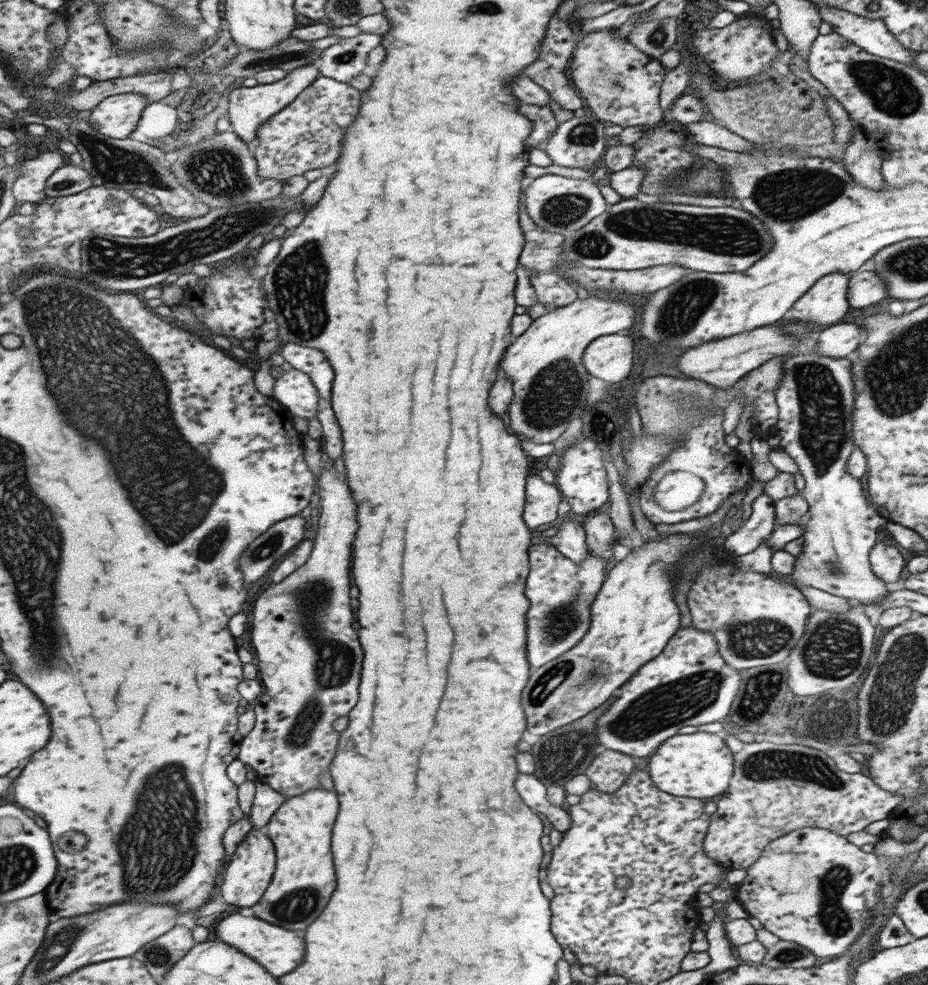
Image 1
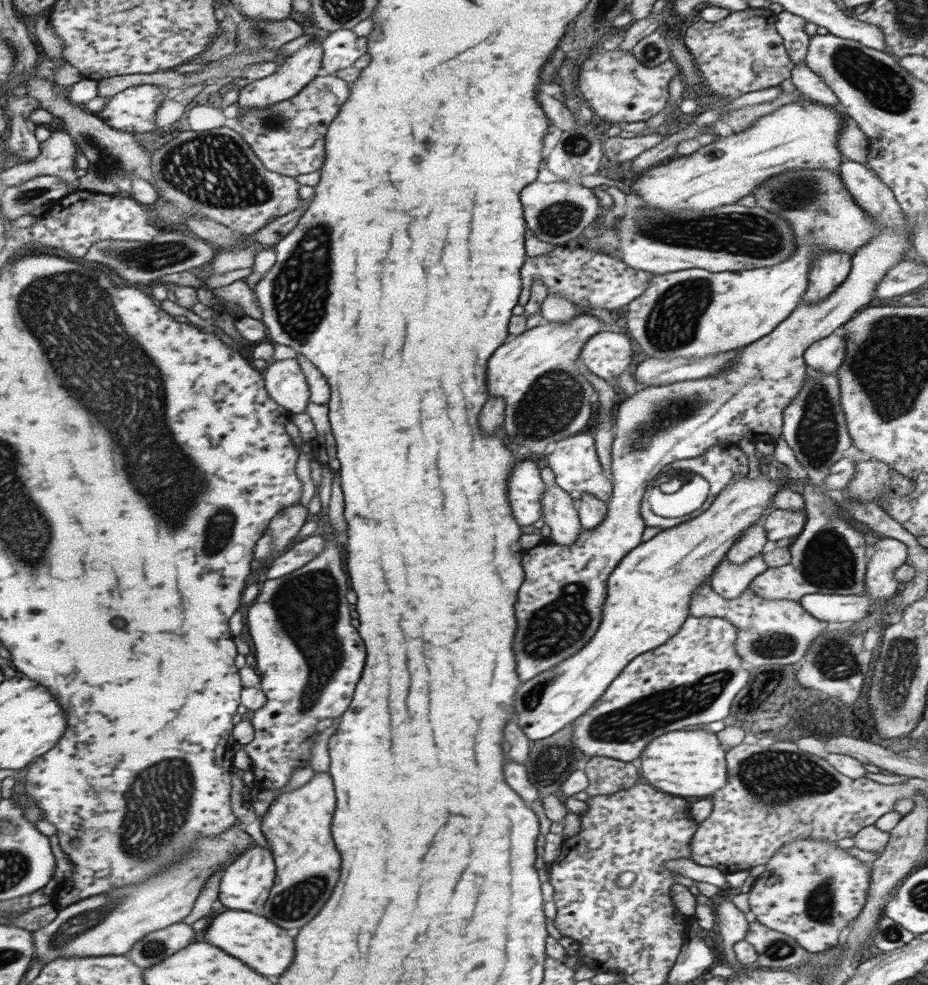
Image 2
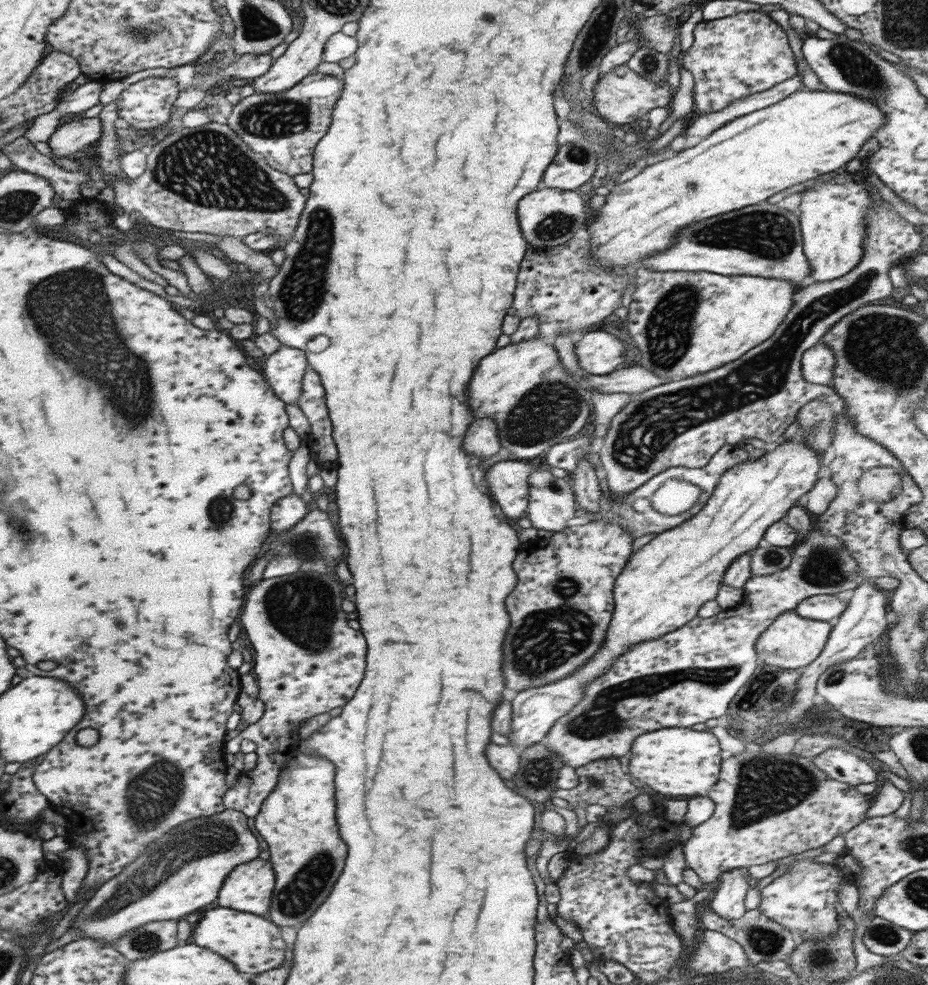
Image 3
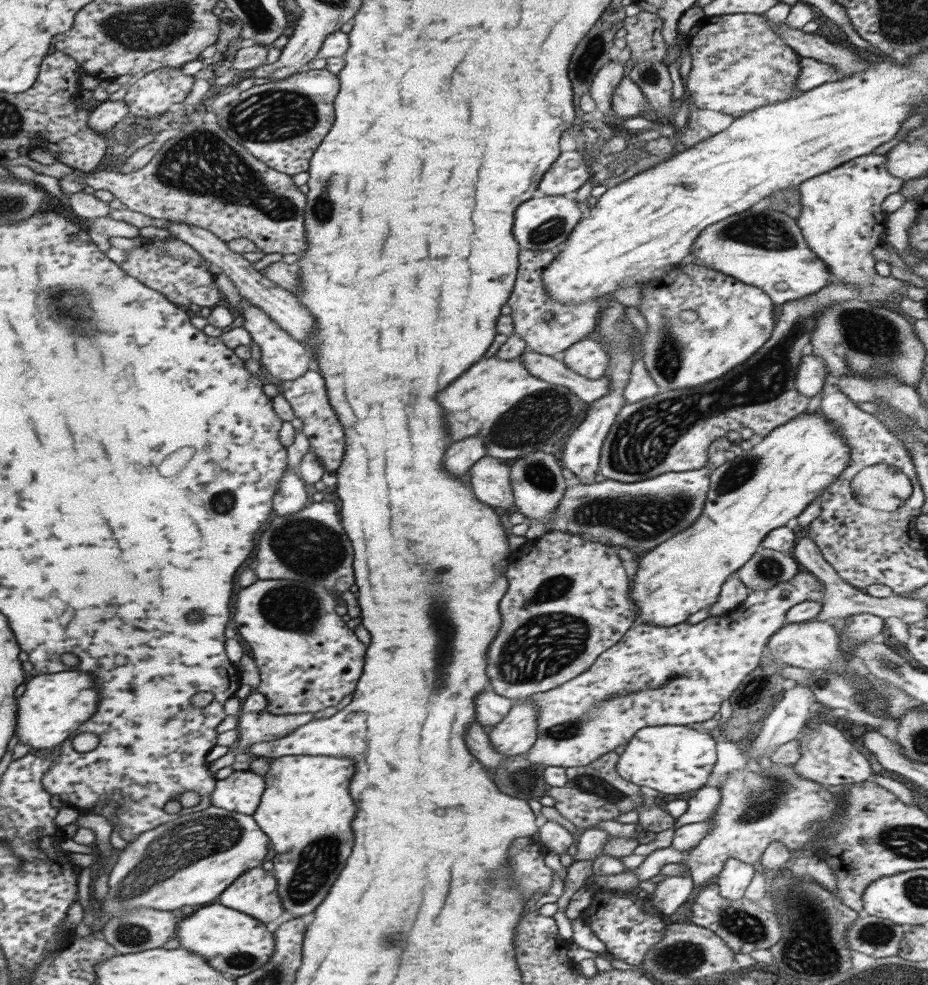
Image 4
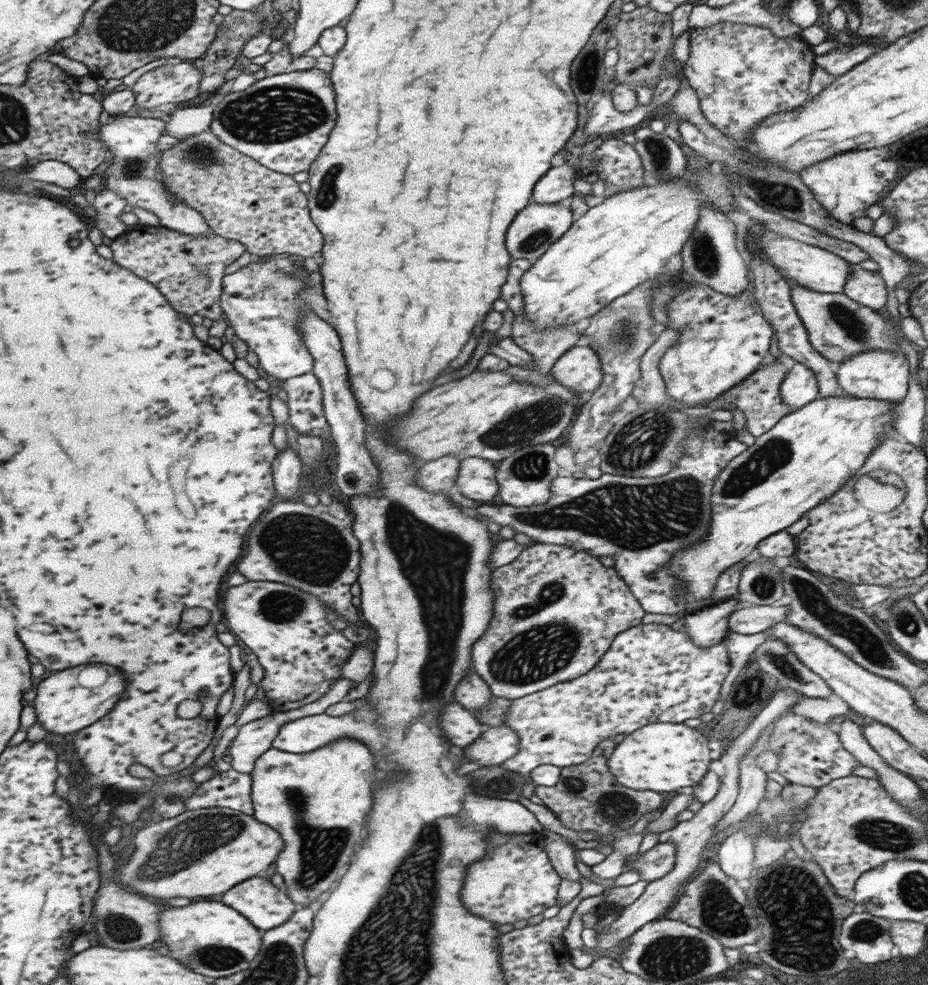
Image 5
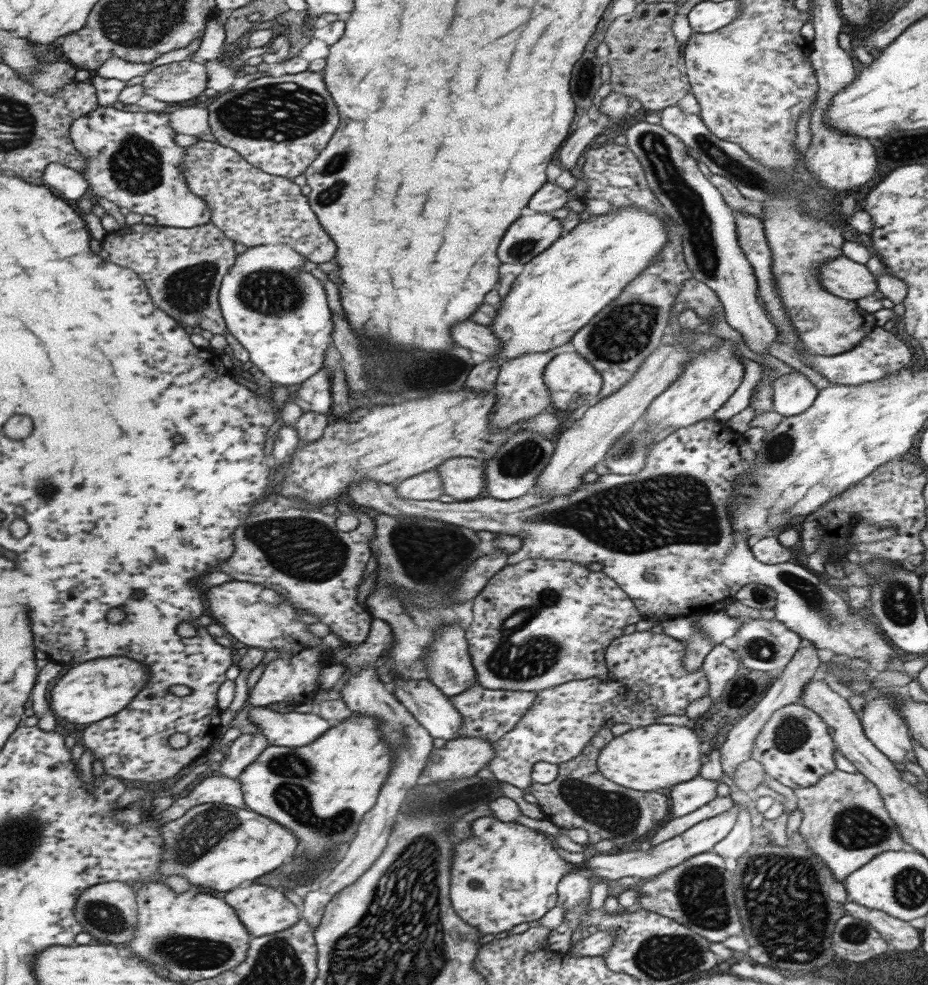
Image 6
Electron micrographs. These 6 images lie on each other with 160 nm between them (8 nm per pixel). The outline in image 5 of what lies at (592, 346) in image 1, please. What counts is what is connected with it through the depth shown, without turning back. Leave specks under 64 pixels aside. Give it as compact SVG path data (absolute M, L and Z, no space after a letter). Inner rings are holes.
M572 346L553 363L552 379L578 394L593 392L602 379L598 356L589 346Z

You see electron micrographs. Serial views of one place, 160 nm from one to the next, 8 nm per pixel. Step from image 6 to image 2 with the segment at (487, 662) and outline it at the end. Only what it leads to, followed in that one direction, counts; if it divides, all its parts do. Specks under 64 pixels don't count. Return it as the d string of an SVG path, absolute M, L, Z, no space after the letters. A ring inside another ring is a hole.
M841 161L839 169L840 181L851 195L853 202L864 210L878 228L868 243L862 244L851 256L850 271L835 290L816 303L799 301L799 304L769 334L744 346L732 360L732 363L714 377L695 380L682 380L663 386L637 388L636 392L625 397L615 410L613 422L613 440L610 446L610 482L612 483L611 500L607 504L607 516L595 530L581 531L581 534L568 545L551 543L546 539L532 548L525 549L521 556L521 567L524 581L517 590L517 600L513 604L517 632L513 640L513 656L515 656L515 672L521 682L525 682L544 670L559 664L562 660L573 656L581 646L585 646L599 627L603 601L606 597L606 580L609 573L617 567L621 558L641 542L645 528L639 506L645 489L651 481L660 478L659 470L671 462L700 456L710 446L718 442L736 444L741 436L749 440L760 440L773 446L781 434L782 412L797 396L798 390L804 385L806 364L802 352L817 340L838 331L840 326L851 318L851 314L860 307L869 304L873 299L873 291L884 277L911 247L910 237L906 233L904 213L889 190L878 176L867 167L867 164Z

